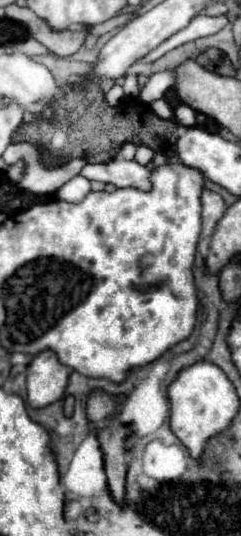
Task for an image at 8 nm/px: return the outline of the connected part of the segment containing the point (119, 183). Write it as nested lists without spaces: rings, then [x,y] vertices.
[[[112,159],[108,163],[88,163],[80,171],[82,177],[90,181],[102,181],[102,183],[114,183],[116,187],[136,187],[136,189],[150,189],[150,171],[136,163],[126,159]]]

